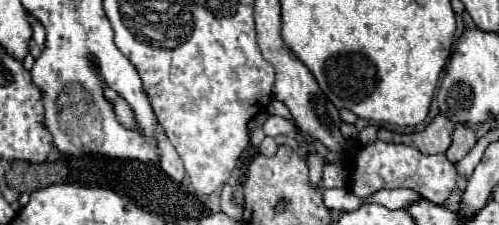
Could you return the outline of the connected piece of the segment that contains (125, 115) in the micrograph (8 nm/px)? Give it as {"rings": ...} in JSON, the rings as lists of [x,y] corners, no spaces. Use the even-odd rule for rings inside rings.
{"rings":[[[105,90],[105,96],[113,102],[113,106],[117,110],[117,120],[125,126],[135,126],[133,112],[129,110],[129,106],[125,106],[125,102],[121,102],[121,98],[117,98],[117,94],[113,94],[113,90]]]}

